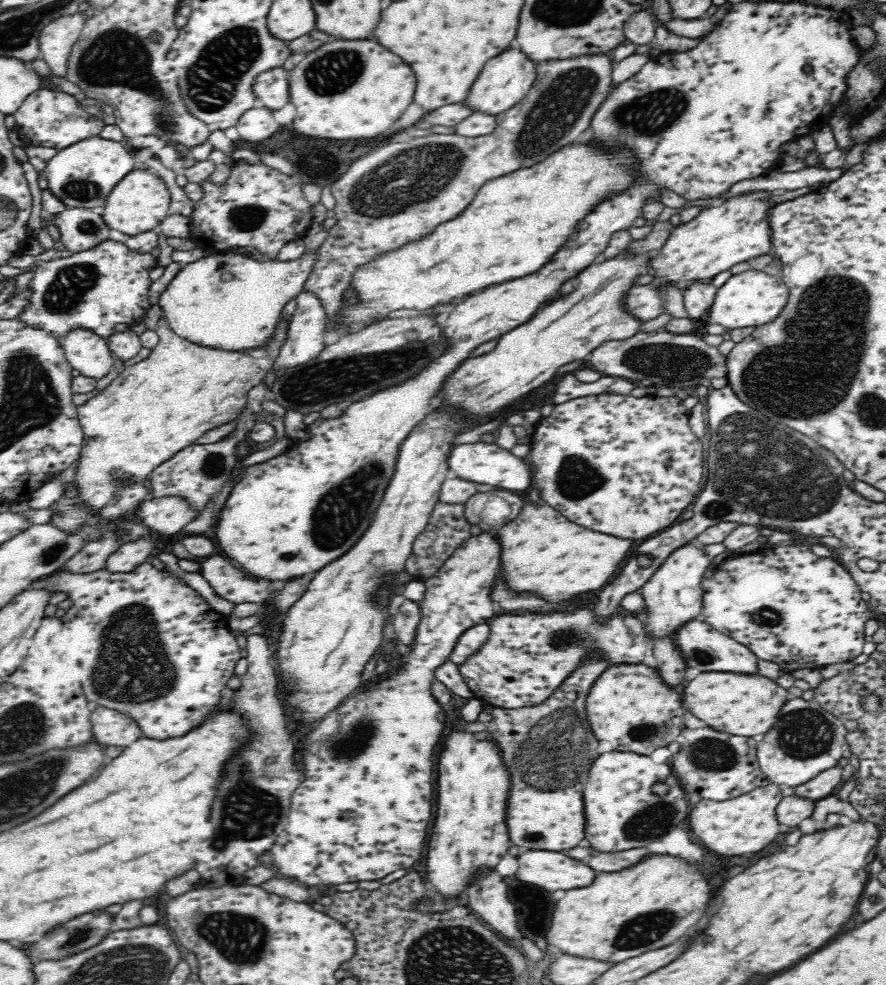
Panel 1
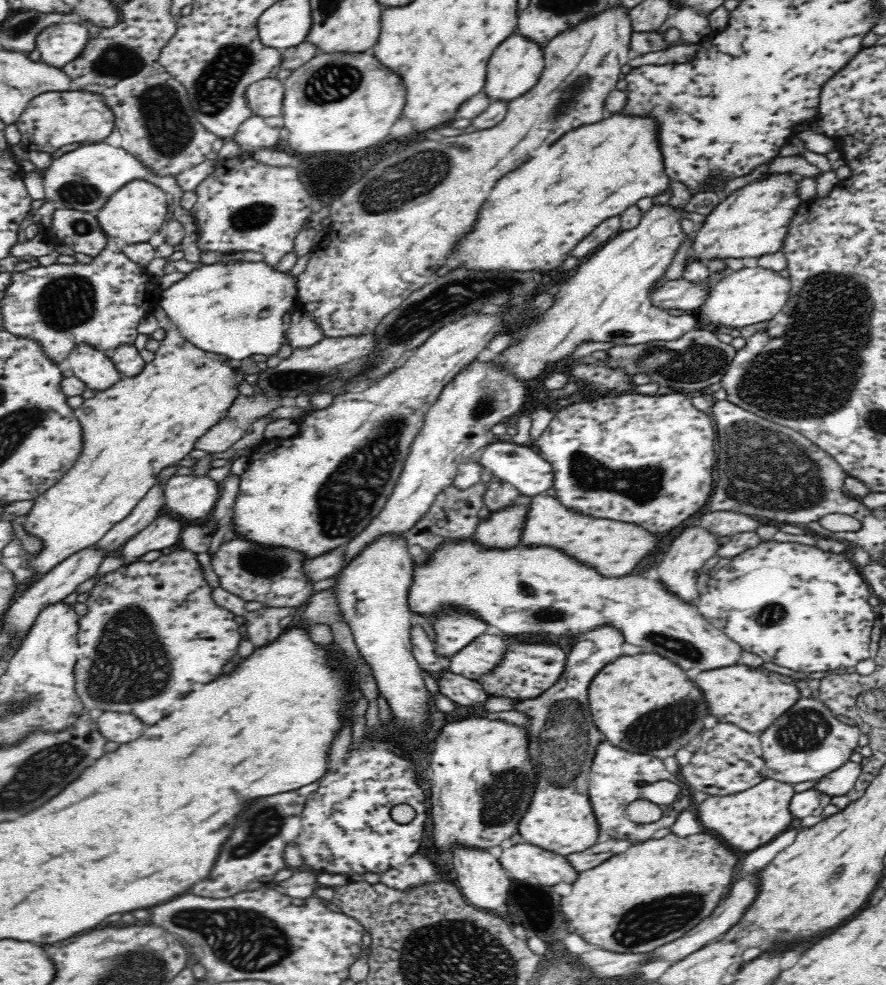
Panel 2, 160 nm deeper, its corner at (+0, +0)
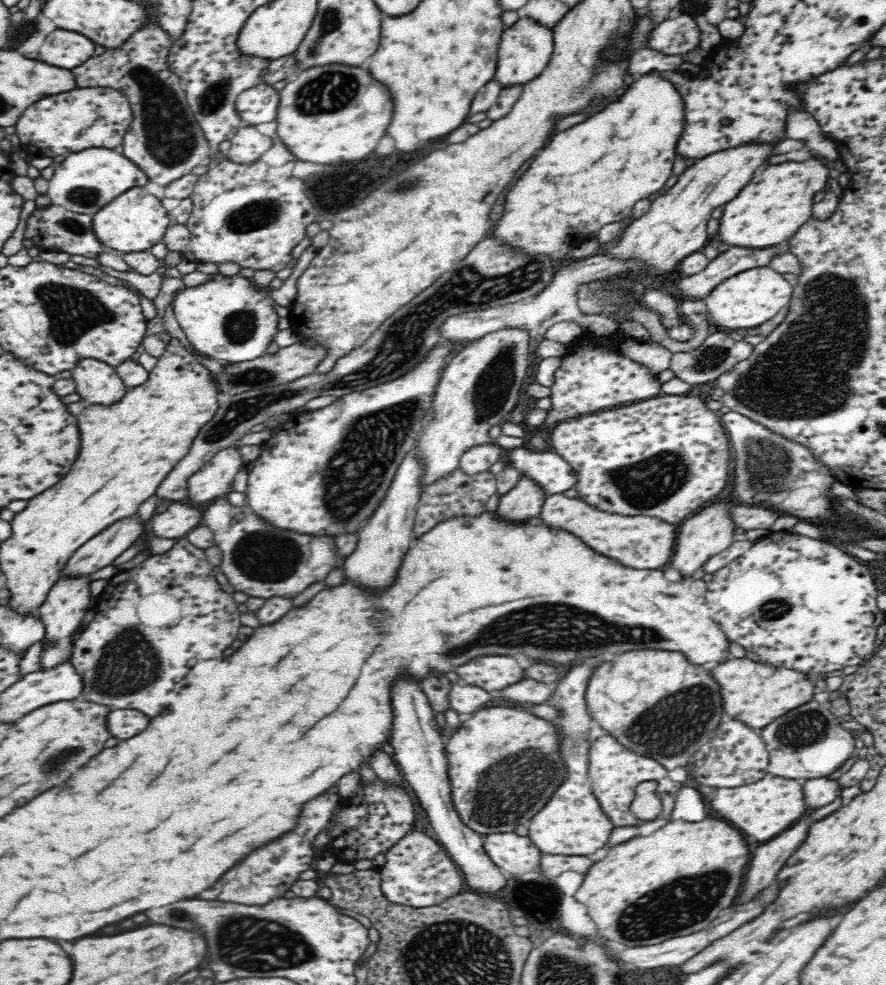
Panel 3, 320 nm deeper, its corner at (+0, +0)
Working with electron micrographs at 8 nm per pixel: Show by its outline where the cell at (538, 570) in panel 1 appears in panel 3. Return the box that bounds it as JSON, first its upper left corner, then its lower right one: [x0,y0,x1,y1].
[541,493,674,568]

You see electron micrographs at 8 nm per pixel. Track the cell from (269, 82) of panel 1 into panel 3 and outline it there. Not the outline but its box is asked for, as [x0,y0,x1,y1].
[235,83,279,126]

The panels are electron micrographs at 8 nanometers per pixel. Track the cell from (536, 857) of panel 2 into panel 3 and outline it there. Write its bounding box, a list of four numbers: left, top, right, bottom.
[482,832,541,874]

